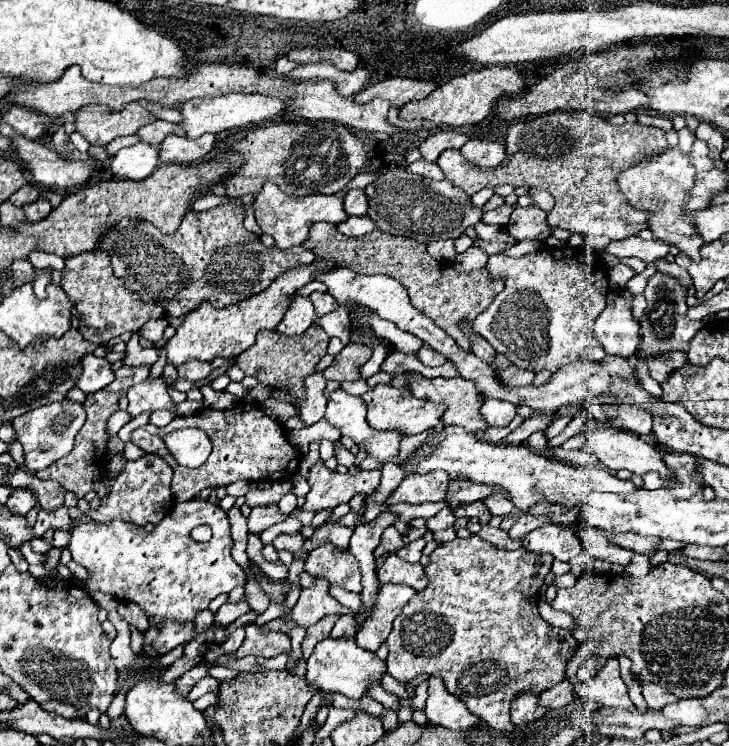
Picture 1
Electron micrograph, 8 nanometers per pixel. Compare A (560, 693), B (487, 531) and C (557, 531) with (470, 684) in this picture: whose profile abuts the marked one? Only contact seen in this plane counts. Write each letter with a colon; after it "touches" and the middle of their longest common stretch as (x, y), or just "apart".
A: touches (552, 685)
B: touches (495, 545)
C: touches (539, 553)

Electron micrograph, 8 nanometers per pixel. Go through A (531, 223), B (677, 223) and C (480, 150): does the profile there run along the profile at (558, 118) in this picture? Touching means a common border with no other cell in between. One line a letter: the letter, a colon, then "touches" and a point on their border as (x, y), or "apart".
A: touches (547, 221)
B: touches (623, 192)
C: touches (484, 166)

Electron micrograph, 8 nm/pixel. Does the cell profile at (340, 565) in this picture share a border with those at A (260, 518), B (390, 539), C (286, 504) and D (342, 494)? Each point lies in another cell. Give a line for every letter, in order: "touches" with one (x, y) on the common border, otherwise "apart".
A: apart
B: apart
C: apart
D: apart

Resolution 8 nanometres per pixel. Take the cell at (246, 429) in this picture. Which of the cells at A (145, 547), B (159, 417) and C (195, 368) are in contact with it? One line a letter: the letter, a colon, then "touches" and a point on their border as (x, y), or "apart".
A: touches (186, 501)
B: touches (161, 426)
C: apart

